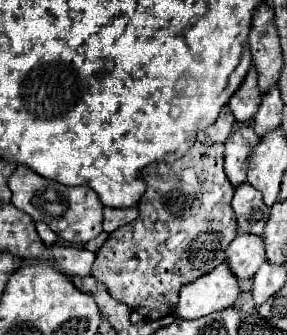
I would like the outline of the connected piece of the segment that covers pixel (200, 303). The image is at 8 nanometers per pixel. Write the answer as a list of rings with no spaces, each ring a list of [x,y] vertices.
[[[223,261],[211,273],[199,277],[197,281],[183,285],[179,293],[179,303],[175,315],[181,319],[199,319],[207,313],[231,307],[239,295],[239,283],[229,263]]]

